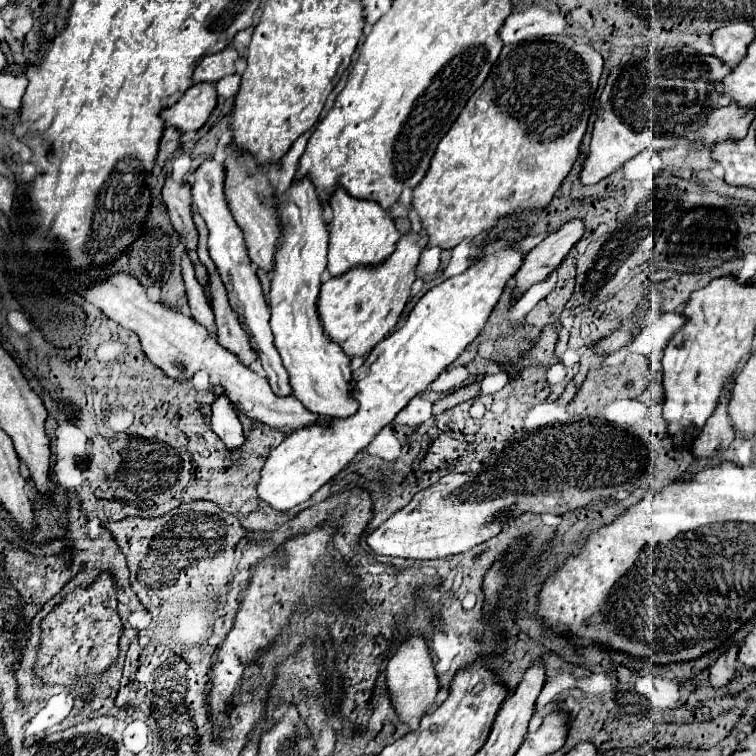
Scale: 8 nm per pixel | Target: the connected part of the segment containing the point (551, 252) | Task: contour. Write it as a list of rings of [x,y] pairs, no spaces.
[[[571,220],[561,230],[549,234],[543,242],[539,242],[523,260],[521,268],[515,274],[515,288],[513,298],[523,296],[533,284],[545,280],[561,260],[567,256],[567,252],[575,246],[575,242],[583,236],[583,222]]]

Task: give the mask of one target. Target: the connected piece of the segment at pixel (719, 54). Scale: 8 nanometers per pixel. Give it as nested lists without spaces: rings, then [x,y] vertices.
[[[737,22],[729,26],[721,26],[713,30],[713,56],[719,58],[723,64],[737,64],[745,52],[747,46],[755,38],[755,28],[747,22]]]

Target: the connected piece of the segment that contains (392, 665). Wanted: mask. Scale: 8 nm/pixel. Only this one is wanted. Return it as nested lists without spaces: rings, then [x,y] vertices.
[[[409,634],[405,638],[405,642],[397,648],[393,658],[389,660],[385,676],[387,676],[385,684],[387,684],[389,700],[395,708],[395,712],[399,714],[403,724],[415,728],[417,722],[413,722],[413,720],[421,720],[425,714],[429,714],[437,706],[435,698],[439,692],[439,680],[437,680],[437,672],[435,672],[433,660],[431,660],[427,640],[421,634]]]

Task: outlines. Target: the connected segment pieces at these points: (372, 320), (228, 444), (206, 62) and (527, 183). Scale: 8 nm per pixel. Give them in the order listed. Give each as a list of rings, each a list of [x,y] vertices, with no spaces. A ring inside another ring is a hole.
[[[409,232],[397,242],[395,252],[375,268],[353,268],[339,278],[331,278],[319,292],[319,318],[329,340],[339,342],[349,358],[367,356],[375,344],[389,336],[405,310],[411,284],[415,282],[415,266],[421,254],[421,236]]]
[[[219,396],[213,402],[211,430],[223,440],[227,452],[239,450],[245,444],[245,436],[243,436],[241,422],[237,418],[237,410],[225,396]]]
[[[233,46],[225,48],[223,52],[211,54],[203,58],[193,74],[193,82],[217,82],[227,74],[235,74],[235,60],[239,58]]]
[[[561,34],[561,36],[547,36],[543,40],[535,40],[535,42],[523,42],[523,44],[511,44],[505,46],[501,50],[501,56],[497,58],[497,62],[493,64],[485,84],[467,100],[465,108],[461,110],[459,118],[453,122],[453,126],[449,128],[449,132],[441,138],[441,142],[437,144],[435,156],[431,160],[431,166],[427,170],[427,176],[417,184],[417,188],[413,190],[413,200],[411,206],[417,212],[419,220],[421,220],[421,228],[427,234],[427,246],[439,246],[445,250],[455,248],[459,242],[463,240],[473,240],[477,238],[481,232],[489,232],[497,226],[499,218],[505,218],[509,214],[519,214],[519,212],[531,212],[531,210],[545,210],[547,204],[551,202],[553,194],[557,192],[557,188],[561,186],[563,178],[569,174],[575,158],[579,156],[579,144],[585,136],[587,130],[587,120],[589,120],[589,112],[591,112],[591,104],[593,104],[593,96],[599,84],[603,72],[603,58],[597,50],[593,50],[589,44],[579,44],[575,42],[571,36]]]

